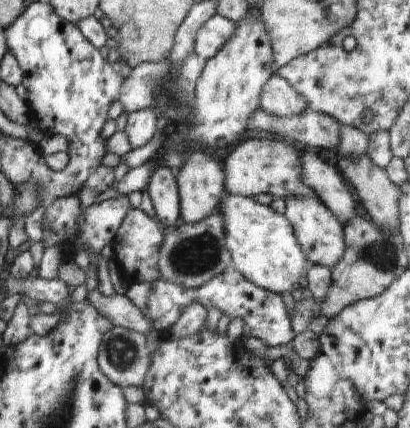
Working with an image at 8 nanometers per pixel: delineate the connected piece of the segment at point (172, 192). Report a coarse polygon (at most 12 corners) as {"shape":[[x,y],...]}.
{"shape":[[157,166],[146,191],[168,230],[181,217],[175,172]]}

